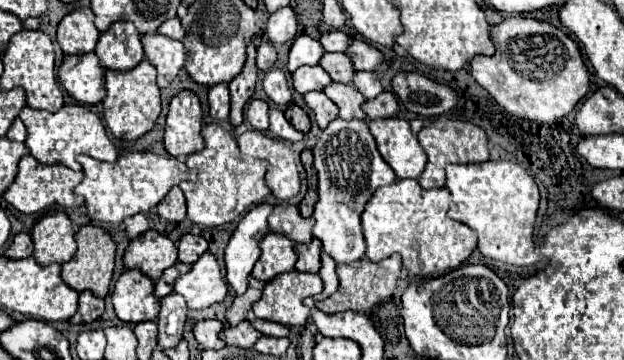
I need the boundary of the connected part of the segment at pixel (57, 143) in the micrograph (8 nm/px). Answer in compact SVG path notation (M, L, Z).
M82 104L62 106L58 112L44 112L26 106L20 112L20 120L28 128L26 146L30 148L30 154L42 164L64 164L72 170L78 170L80 164L76 162L76 156L80 154L88 154L96 160L106 160L106 162L114 162L118 158L116 148L110 142L104 124L94 112L90 112Z

